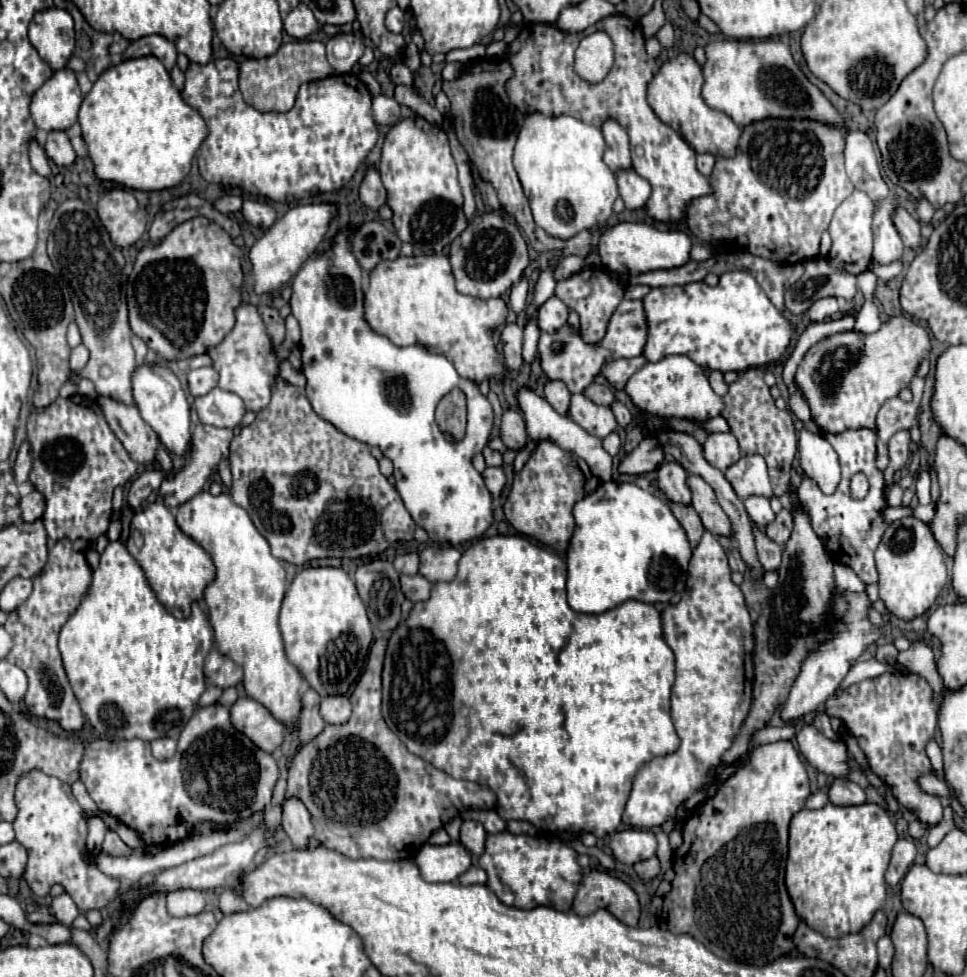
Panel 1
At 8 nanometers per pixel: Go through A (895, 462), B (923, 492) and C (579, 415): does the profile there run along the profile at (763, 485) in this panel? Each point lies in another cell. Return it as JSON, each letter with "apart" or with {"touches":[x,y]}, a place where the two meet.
{"A":"apart","B":"apart","C":"apart"}

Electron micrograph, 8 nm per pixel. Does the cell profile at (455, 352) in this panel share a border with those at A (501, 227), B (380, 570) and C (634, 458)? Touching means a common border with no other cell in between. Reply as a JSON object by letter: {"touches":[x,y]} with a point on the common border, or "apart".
{"A":{"touches":[466,293]},"B":"apart","C":"apart"}

